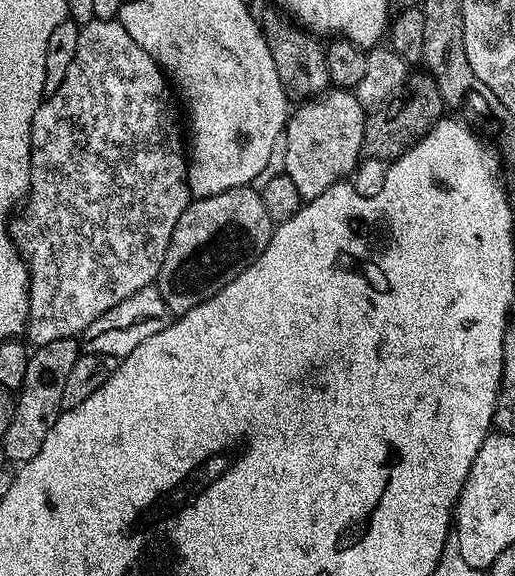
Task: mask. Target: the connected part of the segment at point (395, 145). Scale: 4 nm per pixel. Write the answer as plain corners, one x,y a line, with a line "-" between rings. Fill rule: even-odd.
428,74
421,75
407,75
406,83
402,85
398,95
367,115
362,143
363,157
371,156
374,160
393,162
404,155
421,136
428,134
437,120
443,119
444,105
436,82

